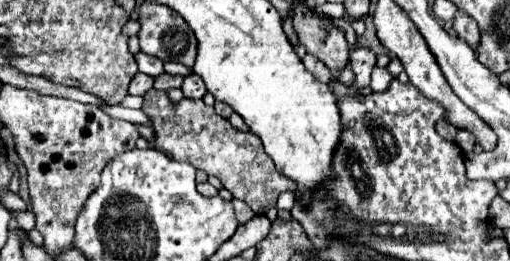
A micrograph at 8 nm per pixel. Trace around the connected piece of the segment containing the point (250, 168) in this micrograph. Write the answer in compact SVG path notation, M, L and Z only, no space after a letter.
M155 90L155 110L145 110L145 114L149 116L155 130L155 146L159 150L179 162L187 162L199 170L205 170L209 176L217 176L223 182L223 188L227 188L233 198L243 200L255 214L265 214L267 210L271 210L281 192L295 192L295 180L289 180L275 168L275 164L271 164L271 156L263 152L263 144L259 144L259 138L251 132L239 132L237 128L233 128L227 118L219 116L215 108L207 106L203 100L183 98L181 102L171 102L167 98L167 92Z

